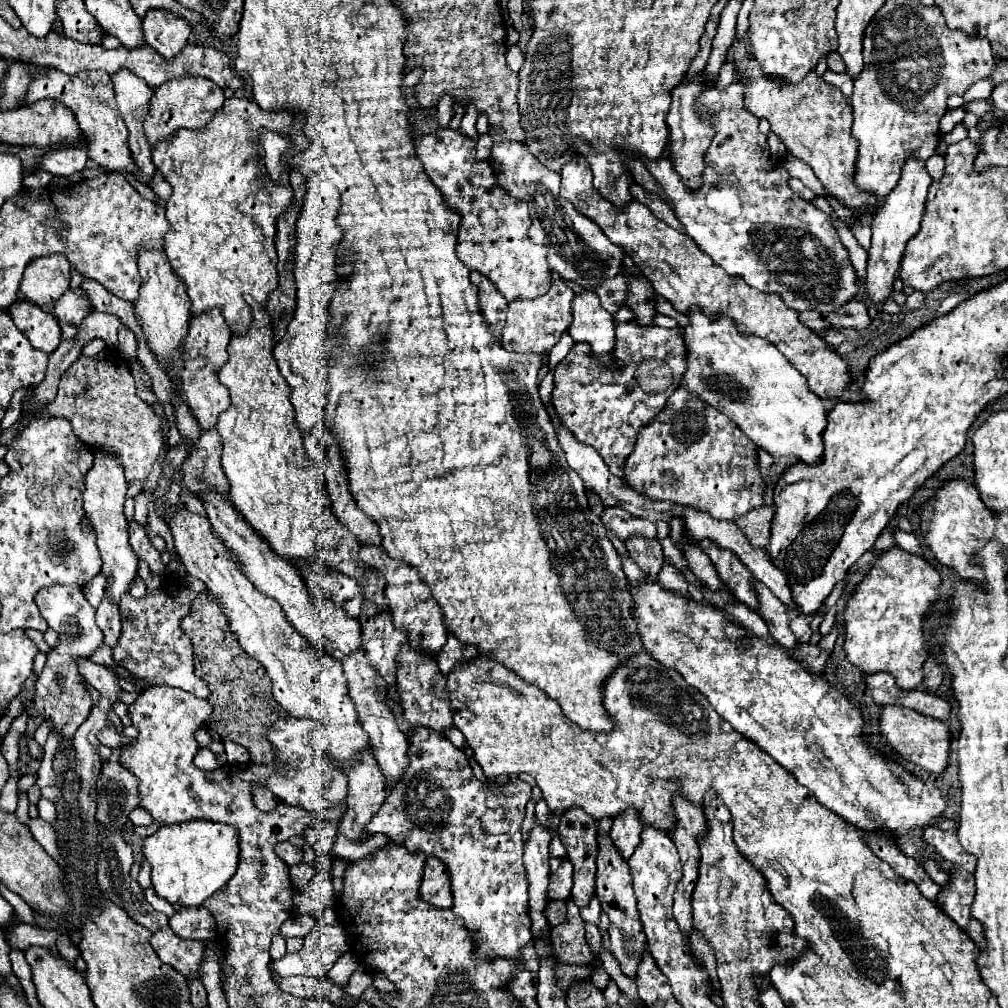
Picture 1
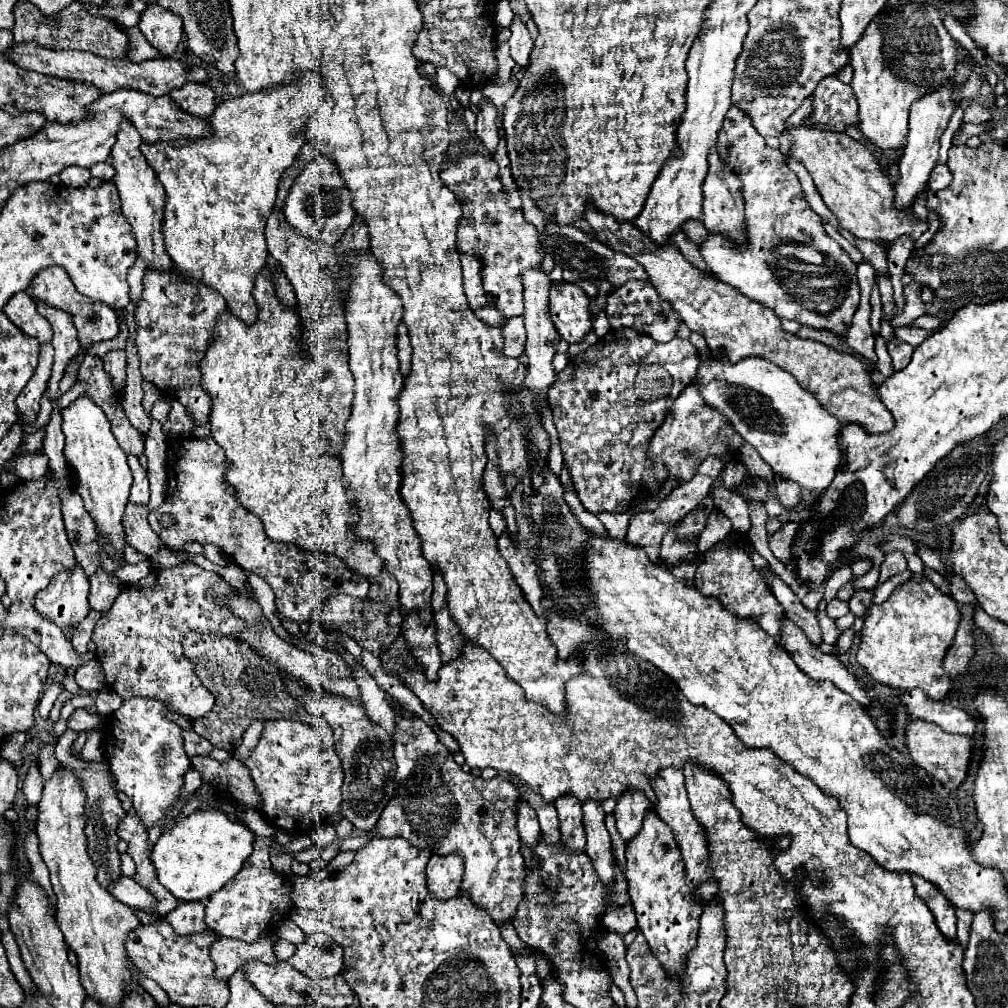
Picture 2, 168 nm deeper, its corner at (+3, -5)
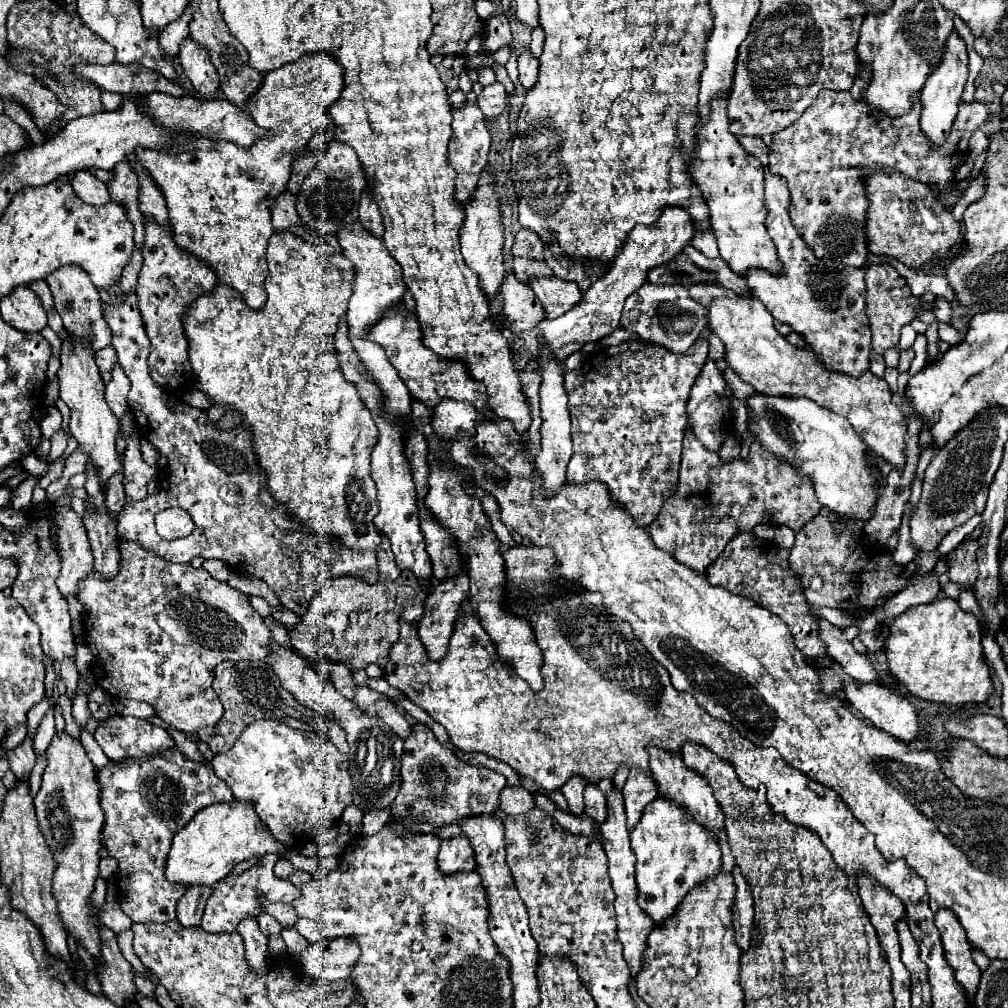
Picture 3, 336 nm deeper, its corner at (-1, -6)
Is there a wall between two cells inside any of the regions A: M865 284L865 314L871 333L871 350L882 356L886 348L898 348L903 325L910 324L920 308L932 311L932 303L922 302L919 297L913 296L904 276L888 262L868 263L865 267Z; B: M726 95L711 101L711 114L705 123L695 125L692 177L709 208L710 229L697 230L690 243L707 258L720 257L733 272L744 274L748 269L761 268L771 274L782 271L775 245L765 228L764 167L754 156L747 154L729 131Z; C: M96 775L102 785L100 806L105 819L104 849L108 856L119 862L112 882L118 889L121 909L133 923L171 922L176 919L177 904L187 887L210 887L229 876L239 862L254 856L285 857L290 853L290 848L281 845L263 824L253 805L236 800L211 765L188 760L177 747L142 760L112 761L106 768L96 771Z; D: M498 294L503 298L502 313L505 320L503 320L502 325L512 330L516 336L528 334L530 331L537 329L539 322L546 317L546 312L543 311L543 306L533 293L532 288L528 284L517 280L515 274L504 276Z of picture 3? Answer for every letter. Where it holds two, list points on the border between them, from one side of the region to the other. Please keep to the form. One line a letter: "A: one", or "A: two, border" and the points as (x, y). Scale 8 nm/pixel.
A: one
B: two, border (711, 228), (717, 242), (720, 256)
C: two, border (235, 798), (231, 802), (202, 807), (172, 836), (164, 877), (186, 887)
D: one

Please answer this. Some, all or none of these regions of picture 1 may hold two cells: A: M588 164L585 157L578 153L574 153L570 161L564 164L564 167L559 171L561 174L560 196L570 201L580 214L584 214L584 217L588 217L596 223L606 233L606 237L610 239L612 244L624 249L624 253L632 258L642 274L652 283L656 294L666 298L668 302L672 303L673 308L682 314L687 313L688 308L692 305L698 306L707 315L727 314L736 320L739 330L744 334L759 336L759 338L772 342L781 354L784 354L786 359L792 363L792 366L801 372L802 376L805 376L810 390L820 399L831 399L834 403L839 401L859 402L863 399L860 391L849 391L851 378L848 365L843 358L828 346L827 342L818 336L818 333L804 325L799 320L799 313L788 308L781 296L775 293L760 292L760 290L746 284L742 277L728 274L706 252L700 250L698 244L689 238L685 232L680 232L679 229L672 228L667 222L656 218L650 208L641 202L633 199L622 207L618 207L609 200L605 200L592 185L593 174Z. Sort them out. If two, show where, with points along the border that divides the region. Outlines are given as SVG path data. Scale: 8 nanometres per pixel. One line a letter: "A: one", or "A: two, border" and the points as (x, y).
A: one

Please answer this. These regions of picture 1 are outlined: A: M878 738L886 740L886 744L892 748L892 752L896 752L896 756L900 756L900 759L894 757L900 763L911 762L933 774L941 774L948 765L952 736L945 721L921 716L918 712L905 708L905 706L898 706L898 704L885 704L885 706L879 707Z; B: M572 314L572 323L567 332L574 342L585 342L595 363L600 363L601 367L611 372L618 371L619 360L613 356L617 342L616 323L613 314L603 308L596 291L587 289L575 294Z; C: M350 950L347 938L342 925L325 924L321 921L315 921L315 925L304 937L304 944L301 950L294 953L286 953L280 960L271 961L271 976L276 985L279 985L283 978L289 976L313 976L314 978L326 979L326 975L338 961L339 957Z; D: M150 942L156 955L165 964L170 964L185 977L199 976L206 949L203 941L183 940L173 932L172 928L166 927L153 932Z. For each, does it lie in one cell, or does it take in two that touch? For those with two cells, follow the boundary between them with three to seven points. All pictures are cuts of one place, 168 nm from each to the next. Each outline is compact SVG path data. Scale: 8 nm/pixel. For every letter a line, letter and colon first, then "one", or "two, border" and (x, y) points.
A: one
B: one
C: one
D: one

